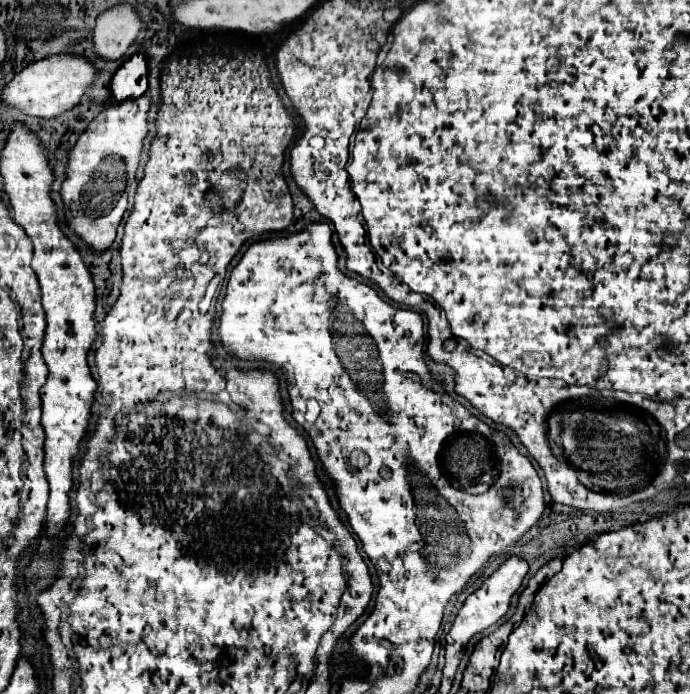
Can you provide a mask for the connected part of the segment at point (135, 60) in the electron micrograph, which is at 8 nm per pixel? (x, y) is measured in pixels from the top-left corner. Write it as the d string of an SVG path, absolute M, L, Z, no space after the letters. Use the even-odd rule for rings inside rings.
M135 52L129 60L121 64L111 80L111 94L115 100L137 98L147 90L149 58L145 52Z

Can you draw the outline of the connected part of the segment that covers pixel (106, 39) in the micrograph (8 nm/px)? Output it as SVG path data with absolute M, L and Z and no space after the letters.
M123 2L107 8L99 14L93 32L95 52L105 60L119 60L137 38L141 28L141 16L131 4Z

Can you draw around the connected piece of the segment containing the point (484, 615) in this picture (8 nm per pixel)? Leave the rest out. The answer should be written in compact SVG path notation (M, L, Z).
M513 556L513 558L509 558L505 564L501 564L499 570L497 570L491 578L487 578L485 584L483 584L479 590L475 590L475 592L465 600L463 608L459 610L459 614L457 614L457 618L455 618L455 622L453 622L453 626L451 626L447 636L445 636L445 642L447 642L447 644L445 644L445 648L447 648L447 652L445 652L445 660L447 660L445 670L457 670L457 666L459 666L459 662L461 662L461 654L463 654L465 646L469 644L469 640L471 640L475 634L483 632L485 628L493 626L497 620L501 620L501 618L507 614L511 596L519 590L519 586L521 586L521 582L523 582L525 574L527 574L527 562Z

